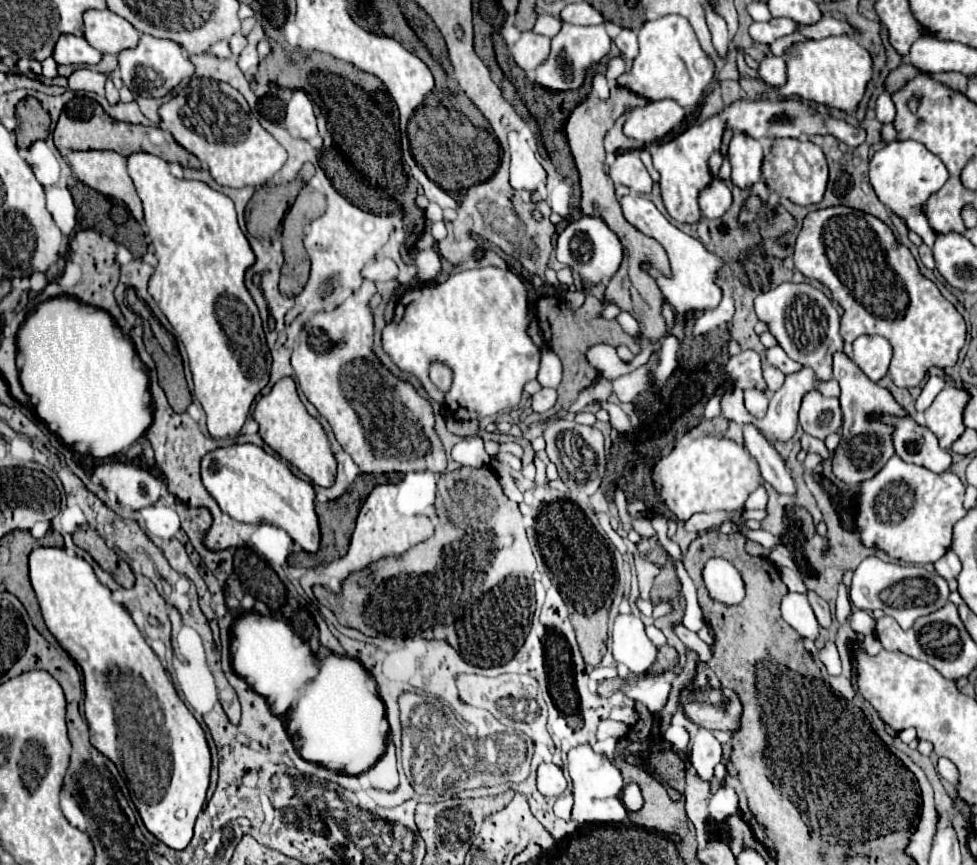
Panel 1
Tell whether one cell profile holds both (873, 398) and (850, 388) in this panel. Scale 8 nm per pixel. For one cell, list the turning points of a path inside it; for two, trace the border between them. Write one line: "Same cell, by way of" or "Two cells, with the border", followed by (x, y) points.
Same cell, by way of (862, 396)

